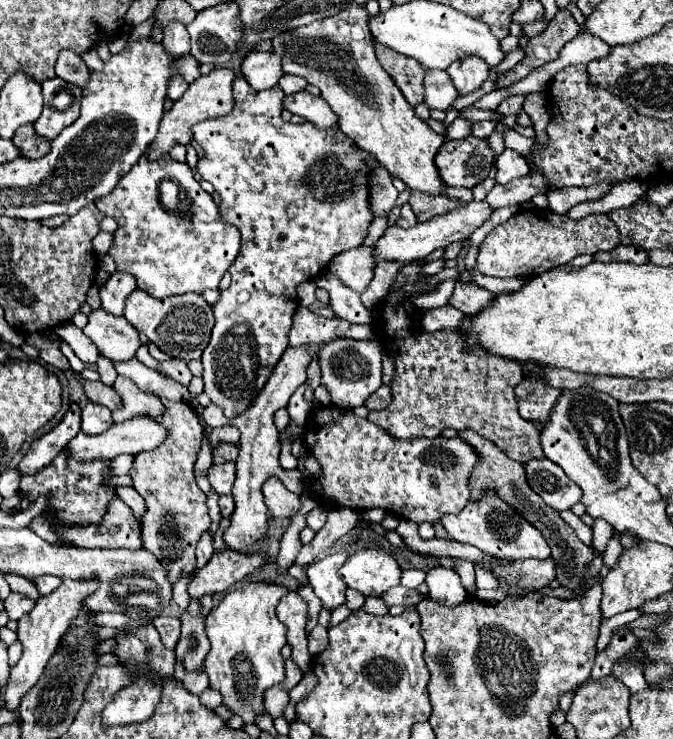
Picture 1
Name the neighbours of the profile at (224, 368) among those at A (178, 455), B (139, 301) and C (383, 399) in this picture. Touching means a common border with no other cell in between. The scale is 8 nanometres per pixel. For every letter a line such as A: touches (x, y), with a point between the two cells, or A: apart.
A: apart
B: touches (210, 332)
C: apart

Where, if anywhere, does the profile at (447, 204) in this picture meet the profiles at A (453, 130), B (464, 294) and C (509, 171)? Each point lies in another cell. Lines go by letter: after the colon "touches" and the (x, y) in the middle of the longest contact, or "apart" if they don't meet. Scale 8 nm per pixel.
A: apart
B: apart
C: apart

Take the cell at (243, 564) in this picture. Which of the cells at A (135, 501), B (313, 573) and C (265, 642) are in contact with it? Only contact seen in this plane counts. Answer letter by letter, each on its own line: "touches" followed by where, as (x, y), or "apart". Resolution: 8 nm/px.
A: apart
B: apart
C: touches (235, 586)

